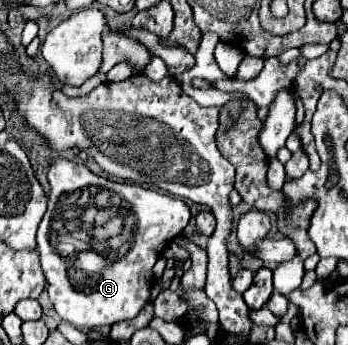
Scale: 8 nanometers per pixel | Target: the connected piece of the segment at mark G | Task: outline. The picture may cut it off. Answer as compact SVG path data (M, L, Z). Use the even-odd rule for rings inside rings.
M61 157L49 163L47 179L51 185L51 193L49 193L47 213L37 231L37 251L39 251L41 267L45 271L49 299L55 311L63 321L83 329L93 329L93 327L103 327L125 319L133 319L149 301L149 289L153 281L151 269L161 249L187 227L191 219L189 207L177 197L163 195L135 183L113 183L109 179L91 173L81 163L67 161ZM103 189L121 195L121 199L129 203L129 207L137 217L131 247L123 257L117 259L103 257L89 249L91 235L87 227L85 229L67 227L67 217L83 217L85 205L81 201L91 201L93 193ZM71 269L79 269L79 271L71 271Z

